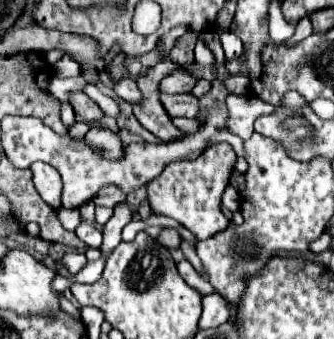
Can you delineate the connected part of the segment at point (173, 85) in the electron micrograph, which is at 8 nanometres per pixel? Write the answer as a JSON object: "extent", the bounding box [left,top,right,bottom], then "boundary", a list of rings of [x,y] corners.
{"extent":[160,68,196,94],"boundary":[[[178,68],[174,70],[172,74],[168,74],[162,82],[160,82],[160,90],[162,92],[168,92],[168,94],[178,94],[178,92],[190,92],[194,86],[196,86],[196,78],[184,70],[184,68]]]}

